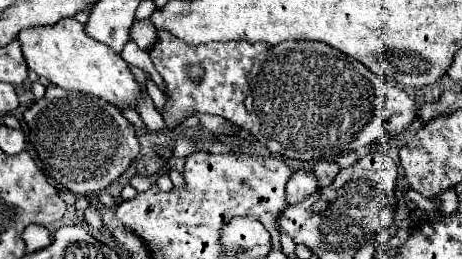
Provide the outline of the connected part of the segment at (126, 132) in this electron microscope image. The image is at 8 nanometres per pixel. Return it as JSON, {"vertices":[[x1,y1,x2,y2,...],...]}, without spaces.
{"vertices":[[49,85,45,97,25,111,25,123,29,125,29,131,31,131,29,139,39,159,43,161,47,175,77,195,91,195,109,187,139,153,139,141,137,141,135,129,121,115,121,111,115,105,87,93,65,91,61,87]]}

